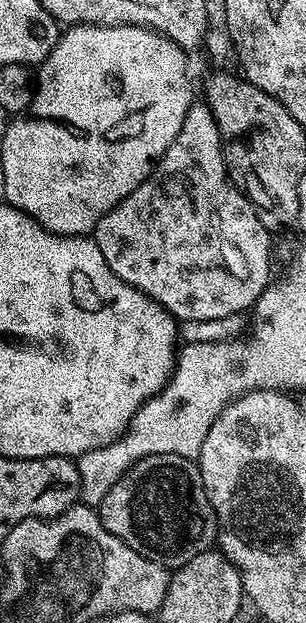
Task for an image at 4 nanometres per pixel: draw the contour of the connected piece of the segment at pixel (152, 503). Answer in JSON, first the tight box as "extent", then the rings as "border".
{"extent":[98,453,218,569],"border":[[[170,453],[139,459],[114,484],[110,493],[106,493],[98,508],[98,514],[102,525],[106,525],[106,529],[110,529],[114,537],[126,541],[126,545],[130,545],[134,553],[142,553],[142,557],[150,561],[158,561],[169,569],[186,565],[186,561],[198,557],[198,553],[209,550],[218,539],[216,514],[206,497],[199,466],[191,459]]]}

